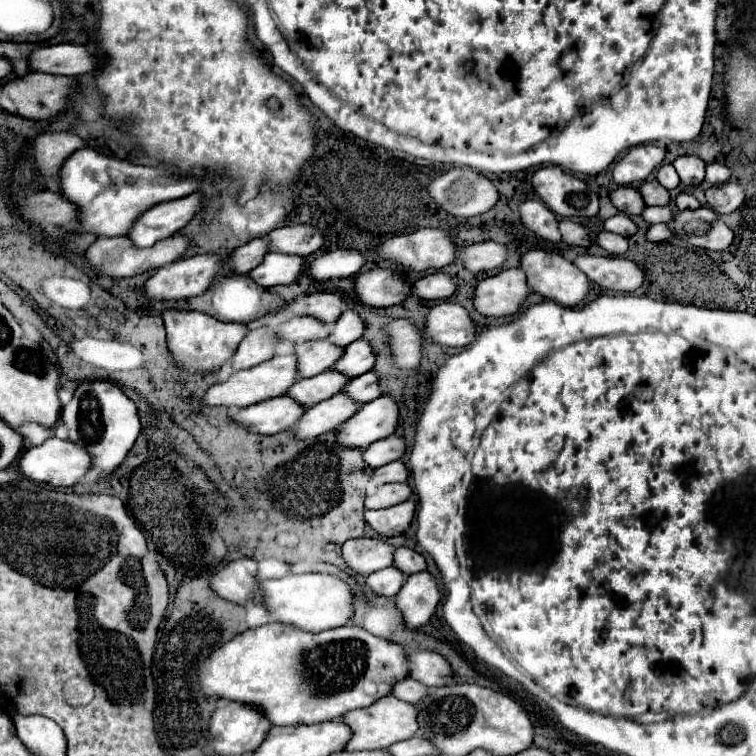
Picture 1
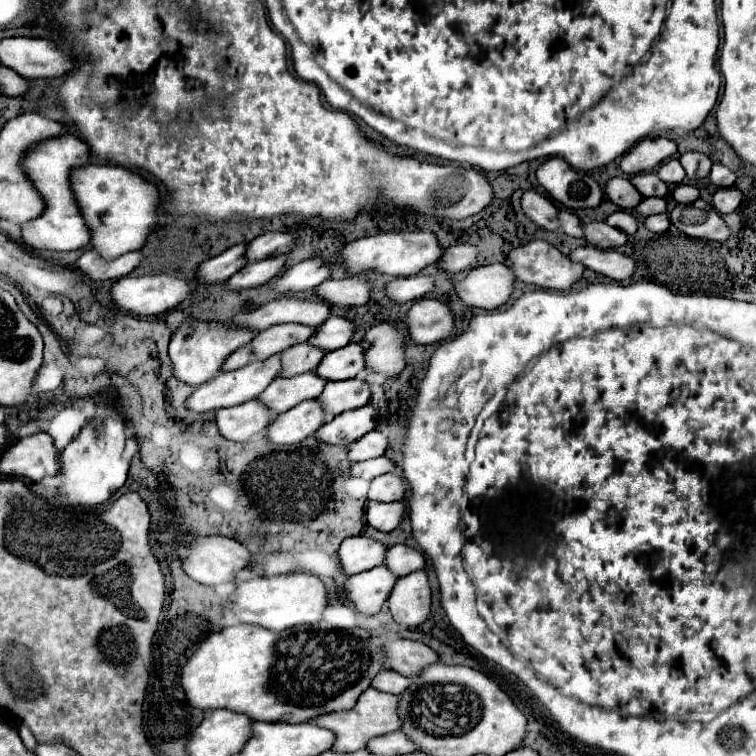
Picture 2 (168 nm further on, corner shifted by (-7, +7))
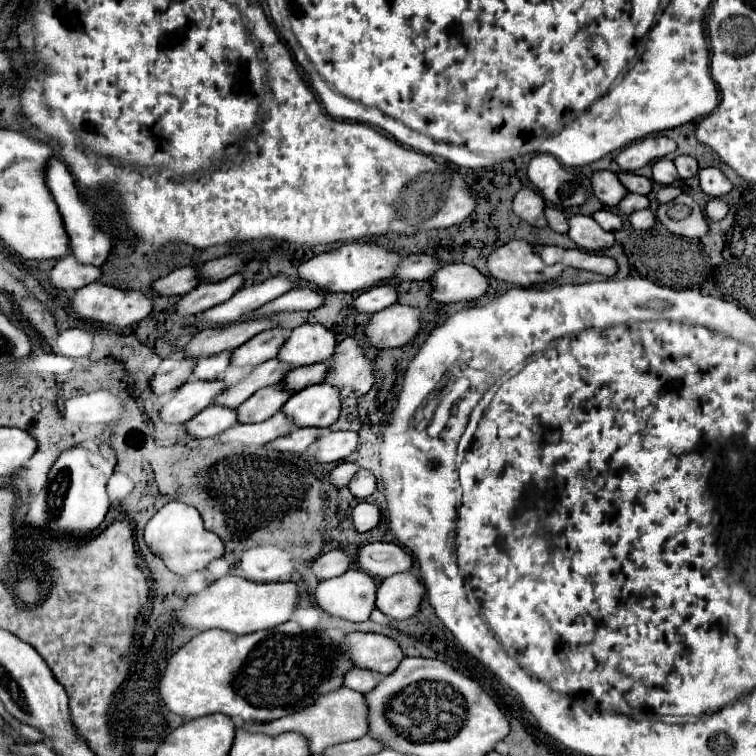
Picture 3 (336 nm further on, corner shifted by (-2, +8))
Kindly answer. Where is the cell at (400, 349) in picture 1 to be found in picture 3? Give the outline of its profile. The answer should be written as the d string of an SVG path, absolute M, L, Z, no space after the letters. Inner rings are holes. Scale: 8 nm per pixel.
M354 336L344 338L336 346L336 354L332 356L330 362L332 362L332 366L330 366L330 372L326 376L326 382L332 384L332 386L340 386L340 388L348 386L348 388L352 388L358 394L366 394L374 386L374 382L376 382L376 362L374 362L374 358L370 358L364 352L362 342L358 338L354 338Z

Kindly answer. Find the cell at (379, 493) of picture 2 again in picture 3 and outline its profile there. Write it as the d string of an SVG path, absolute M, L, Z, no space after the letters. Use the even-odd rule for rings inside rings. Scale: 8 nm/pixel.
M360 470L356 478L352 478L348 488L356 498L368 498L376 492L376 478L370 470Z

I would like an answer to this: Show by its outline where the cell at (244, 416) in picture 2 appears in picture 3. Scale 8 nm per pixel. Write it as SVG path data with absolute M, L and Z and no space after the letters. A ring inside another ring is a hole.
M214 404L196 414L196 418L188 420L184 428L196 438L214 438L220 436L224 430L232 428L234 424L238 424L236 410Z

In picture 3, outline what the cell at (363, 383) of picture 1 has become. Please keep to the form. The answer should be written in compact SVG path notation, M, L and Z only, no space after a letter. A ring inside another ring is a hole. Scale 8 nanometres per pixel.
M326 382L296 392L282 406L282 412L296 422L296 428L304 426L328 428L338 420L340 410L342 410L340 388L330 386Z

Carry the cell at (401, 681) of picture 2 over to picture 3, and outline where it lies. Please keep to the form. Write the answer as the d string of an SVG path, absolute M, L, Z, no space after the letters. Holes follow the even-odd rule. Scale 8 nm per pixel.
M352 668L346 676L344 676L344 686L358 690L362 694L368 694L370 690L374 690L378 684L378 680L374 678L374 674L370 670L364 668Z

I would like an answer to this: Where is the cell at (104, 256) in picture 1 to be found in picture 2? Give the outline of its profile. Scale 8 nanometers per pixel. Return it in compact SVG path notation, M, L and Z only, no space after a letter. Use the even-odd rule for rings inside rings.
M89 249L73 263L73 269L79 269L93 281L105 281L105 279L119 279L129 275L139 263L141 263L141 253L137 251L123 255L115 261L103 261L97 251Z

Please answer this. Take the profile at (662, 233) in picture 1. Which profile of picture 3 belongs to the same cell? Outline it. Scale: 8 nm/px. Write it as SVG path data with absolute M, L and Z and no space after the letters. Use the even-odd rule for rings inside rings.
M638 210L636 214L630 214L630 224L634 230L648 230L656 222L656 216L652 210Z

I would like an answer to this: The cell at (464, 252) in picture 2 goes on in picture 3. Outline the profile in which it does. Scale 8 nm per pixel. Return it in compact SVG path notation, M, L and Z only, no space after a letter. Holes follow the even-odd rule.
M410 254L400 268L396 270L396 278L402 280L430 280L432 274L442 266L436 256L430 254Z

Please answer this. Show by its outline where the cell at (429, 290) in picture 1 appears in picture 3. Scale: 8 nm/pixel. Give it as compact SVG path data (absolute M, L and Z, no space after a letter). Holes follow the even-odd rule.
M380 284L380 286L372 286L364 292L358 294L358 298L354 300L354 308L358 312L378 312L384 310L386 306L392 306L398 302L398 290L390 284Z

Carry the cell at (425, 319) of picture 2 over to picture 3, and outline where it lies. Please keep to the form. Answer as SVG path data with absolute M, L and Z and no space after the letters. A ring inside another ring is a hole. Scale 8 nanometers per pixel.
M392 304L376 312L364 334L376 348L400 348L410 344L420 330L420 310L406 304Z

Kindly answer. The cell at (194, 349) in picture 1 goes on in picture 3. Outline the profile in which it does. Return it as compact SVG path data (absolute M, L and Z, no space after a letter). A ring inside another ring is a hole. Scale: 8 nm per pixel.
M166 358L166 360L162 360L160 368L156 370L156 374L150 382L152 390L160 396L160 394L180 388L184 382L188 382L194 366L196 366L194 358Z

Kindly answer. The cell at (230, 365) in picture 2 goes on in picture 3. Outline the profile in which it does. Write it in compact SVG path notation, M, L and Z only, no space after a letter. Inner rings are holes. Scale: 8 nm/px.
M224 352L224 354L214 354L212 358L198 358L198 364L192 372L192 378L198 380L222 380L224 378L224 370L228 368L232 358L232 352Z

